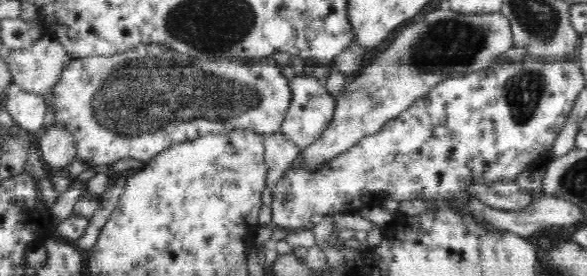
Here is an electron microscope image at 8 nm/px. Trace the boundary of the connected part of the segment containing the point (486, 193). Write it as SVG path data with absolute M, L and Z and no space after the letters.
M504 181L499 186L496 183L490 189L474 189L469 191L469 195L474 197L474 193L480 197L485 205L490 205L494 209L501 211L522 211L532 203L533 197L520 186L512 181Z

